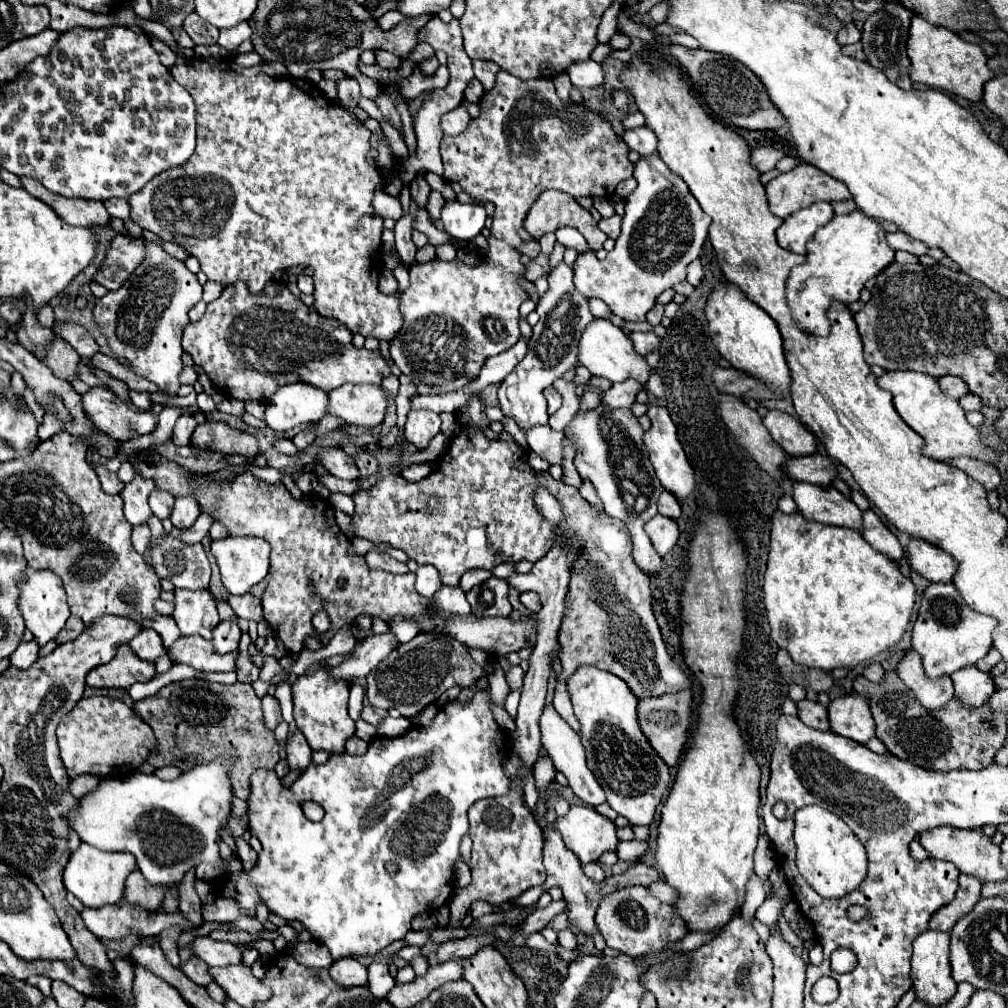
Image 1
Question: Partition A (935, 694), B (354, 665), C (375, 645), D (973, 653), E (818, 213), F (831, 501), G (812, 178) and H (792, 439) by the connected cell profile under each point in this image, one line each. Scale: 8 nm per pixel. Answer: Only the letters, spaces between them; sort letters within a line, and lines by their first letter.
A
B C
D
E
F
G
H

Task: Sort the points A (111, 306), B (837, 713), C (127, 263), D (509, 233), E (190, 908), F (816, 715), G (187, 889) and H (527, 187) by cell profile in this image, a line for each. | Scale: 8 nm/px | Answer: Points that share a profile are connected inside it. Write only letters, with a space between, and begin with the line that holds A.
A
B
C
D H
E G
F

